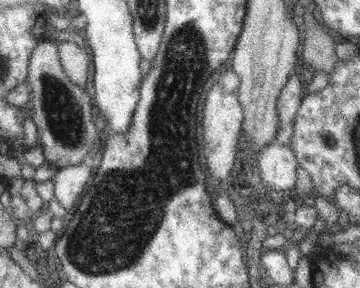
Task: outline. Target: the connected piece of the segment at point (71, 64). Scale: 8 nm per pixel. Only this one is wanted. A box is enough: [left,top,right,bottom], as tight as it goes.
[57,39,90,89]

